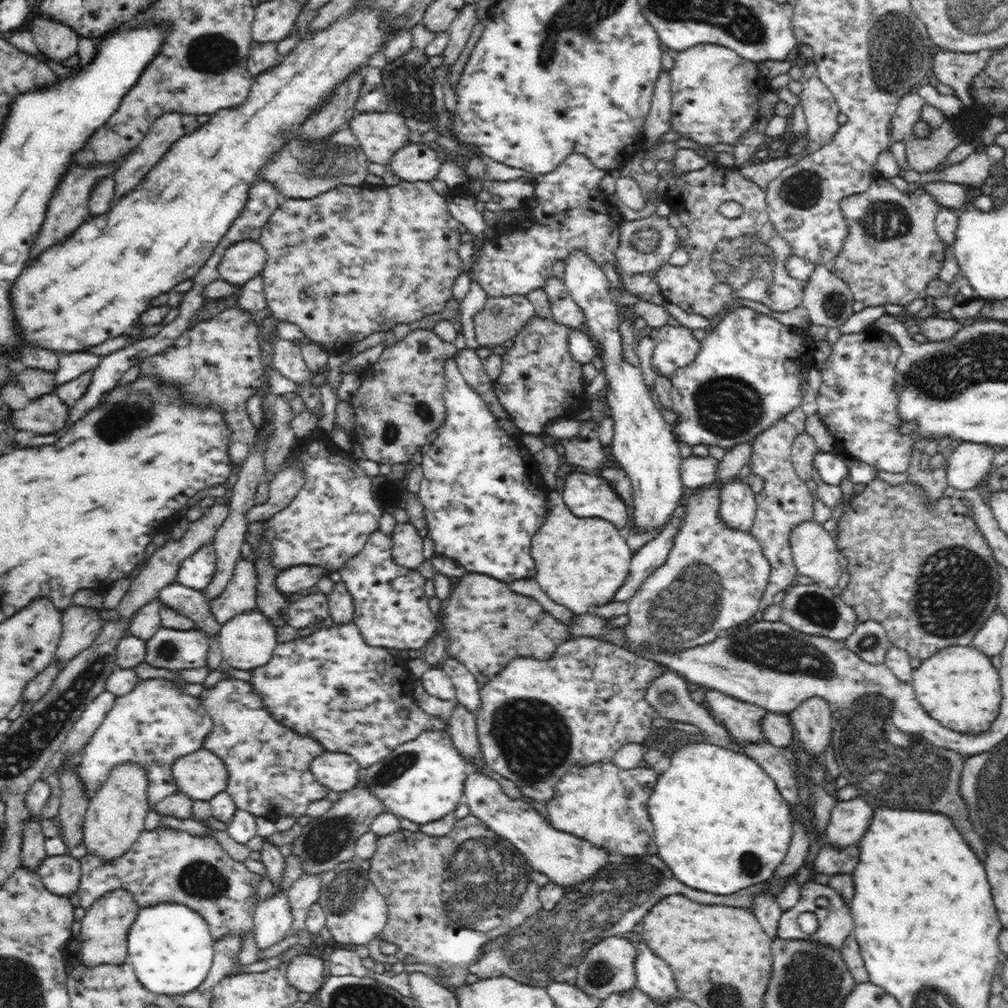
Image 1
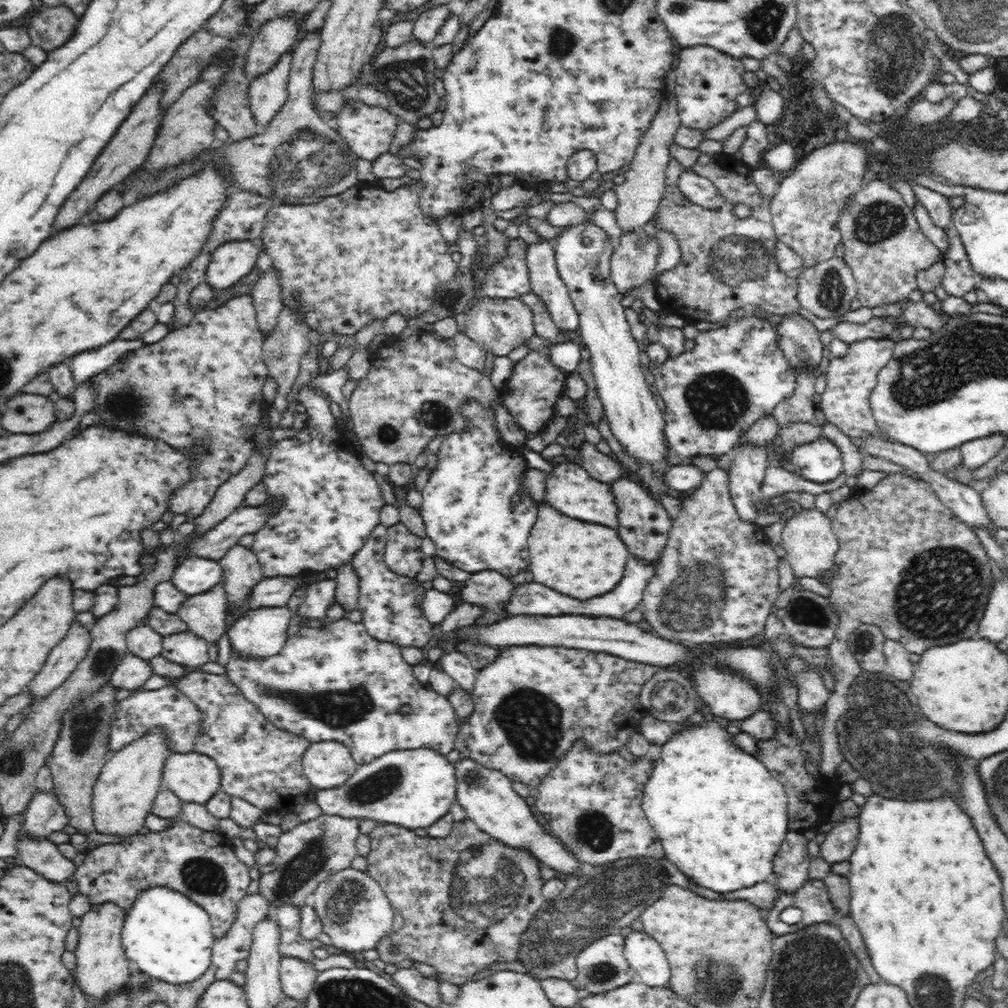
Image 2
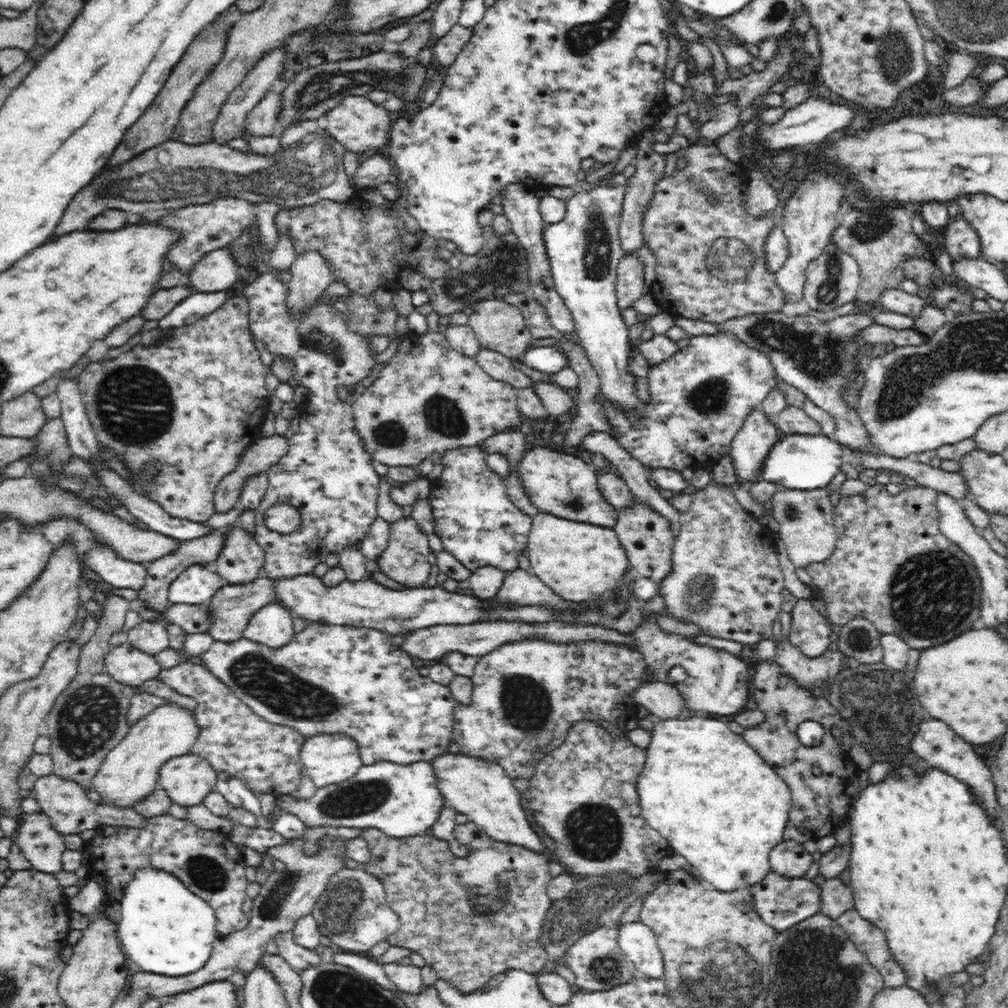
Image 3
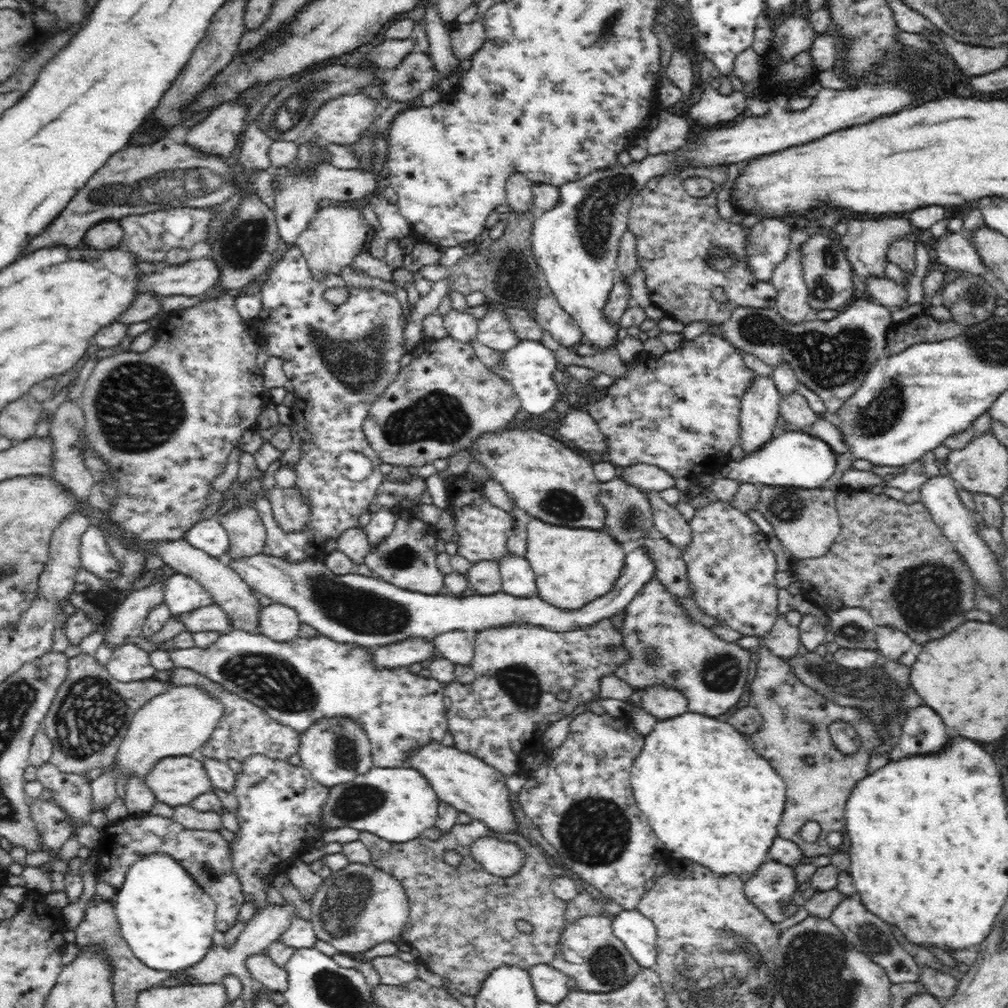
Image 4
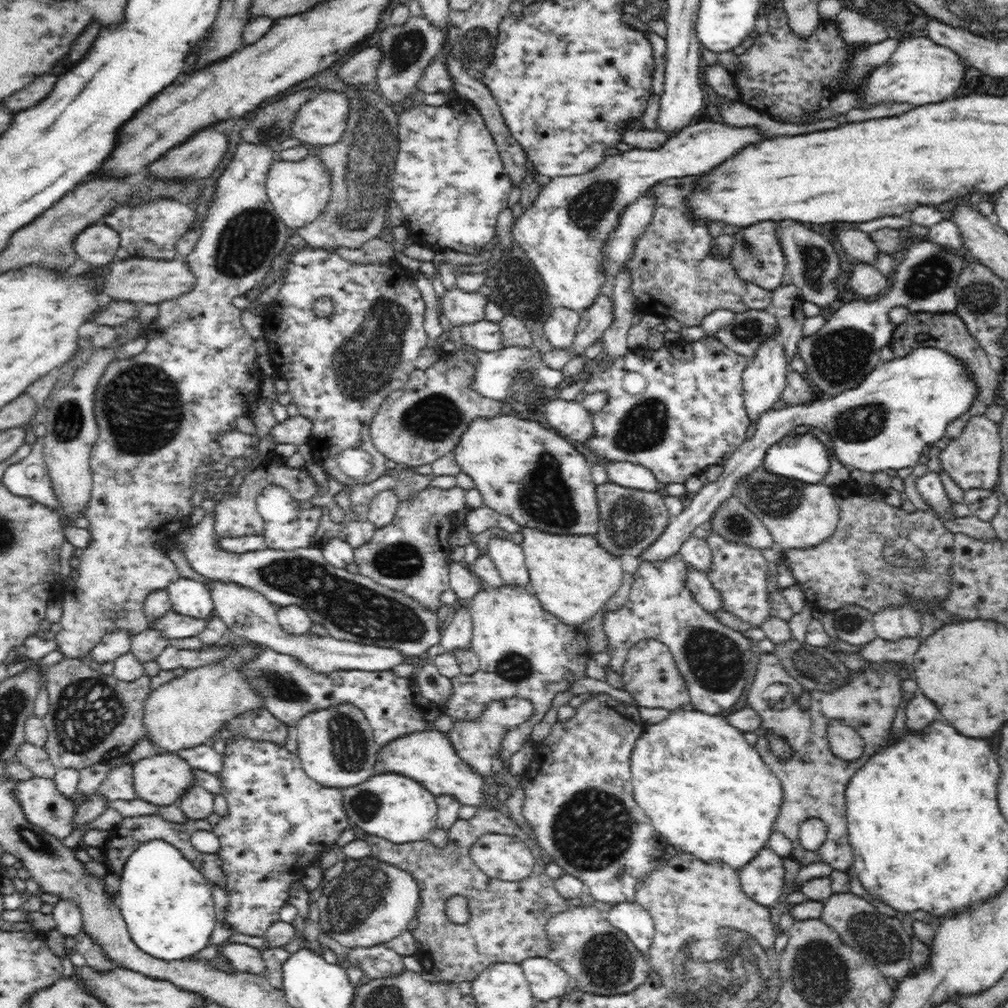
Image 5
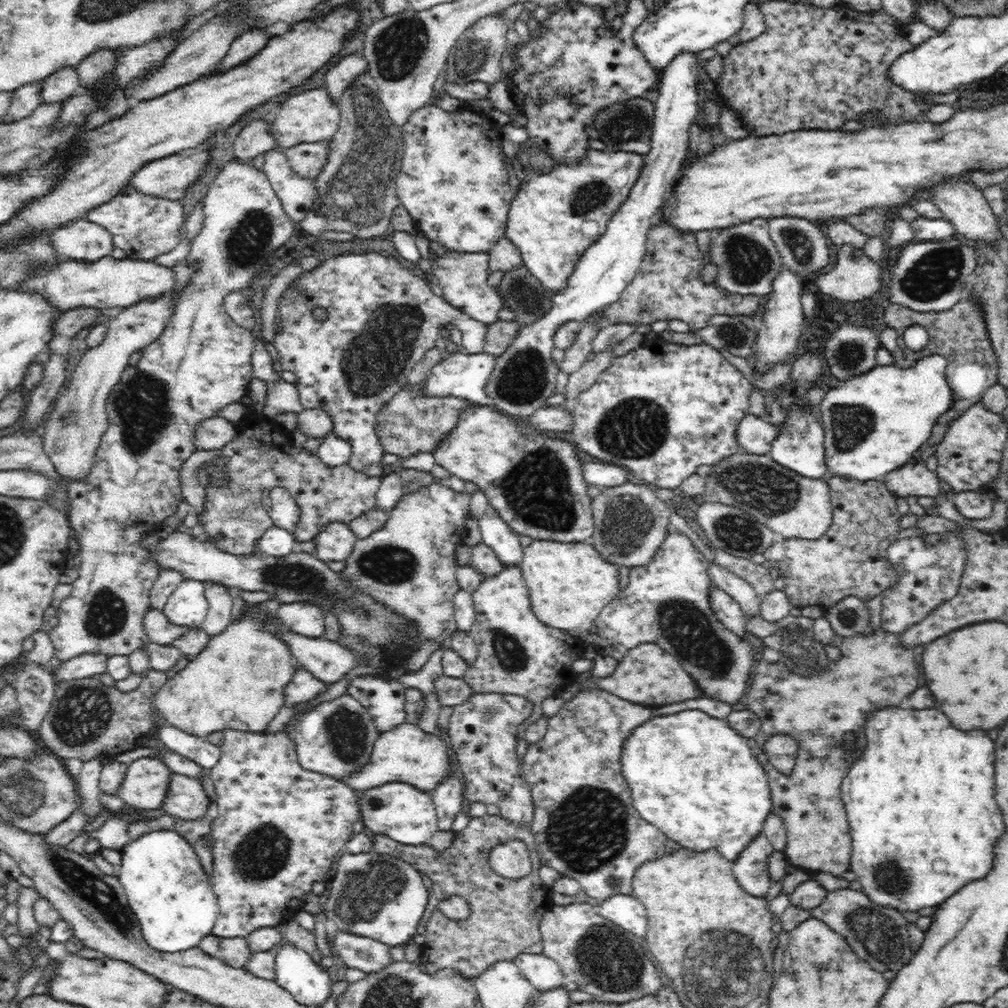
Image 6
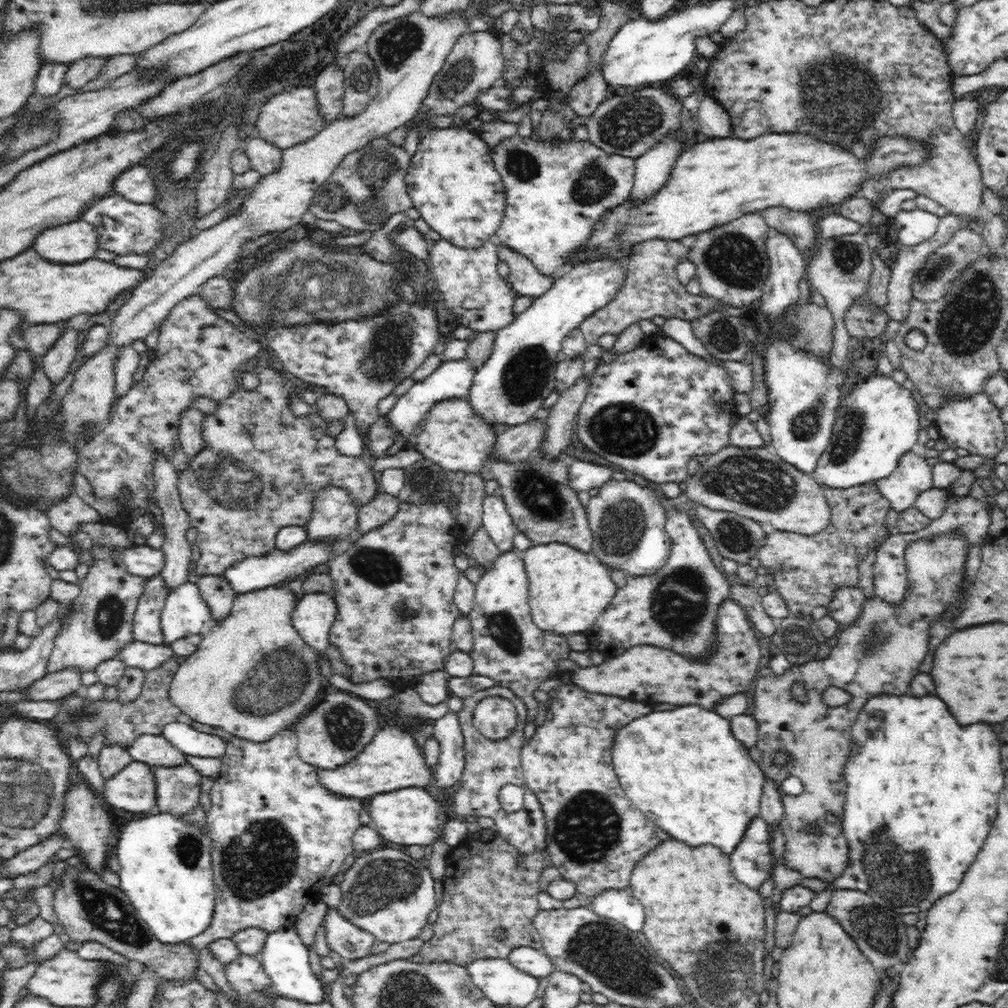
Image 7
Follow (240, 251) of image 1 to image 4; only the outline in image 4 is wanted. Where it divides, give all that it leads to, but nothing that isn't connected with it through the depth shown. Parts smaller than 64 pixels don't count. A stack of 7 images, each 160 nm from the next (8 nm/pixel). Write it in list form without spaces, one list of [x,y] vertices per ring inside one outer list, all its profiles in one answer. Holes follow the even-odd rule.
[[[206,255],[180,265],[166,265],[162,272],[144,276],[153,296],[198,296],[213,290],[220,280],[219,264]]]

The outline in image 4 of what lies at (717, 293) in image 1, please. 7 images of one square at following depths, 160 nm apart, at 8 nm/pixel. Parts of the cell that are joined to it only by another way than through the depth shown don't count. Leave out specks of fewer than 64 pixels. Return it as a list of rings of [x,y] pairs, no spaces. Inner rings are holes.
[[[712,165],[705,168],[704,166],[695,166],[695,168],[680,168],[678,172],[668,172],[666,176],[656,177],[654,180],[650,180],[647,182],[647,185],[644,186],[643,189],[639,190],[639,194],[632,198],[631,202],[631,210],[630,210],[630,218],[628,223],[628,229],[630,229],[635,235],[637,240],[637,261],[639,265],[644,268],[644,272],[646,272],[646,286],[648,286],[648,290],[650,290],[650,300],[652,304],[656,304],[656,307],[662,309],[668,316],[672,319],[679,320],[683,322],[685,325],[693,323],[693,322],[701,322],[710,325],[721,325],[723,322],[726,322],[732,314],[732,311],[736,307],[750,307],[750,308],[774,308],[774,303],[776,302],[777,290],[774,288],[769,281],[758,281],[753,273],[746,267],[746,250],[745,250],[745,240],[749,235],[751,229],[749,227],[745,227],[740,223],[734,223],[730,221],[730,218],[723,218],[719,214],[719,210],[717,208],[717,195],[721,192],[721,186],[726,182],[726,170],[725,165]],[[689,177],[705,177],[709,178],[714,186],[713,192],[708,196],[708,198],[692,198],[686,193],[686,190],[682,187],[682,183],[684,180]],[[715,288],[722,288],[723,293],[726,295],[725,301],[718,301],[714,299],[712,295],[712,290]]]

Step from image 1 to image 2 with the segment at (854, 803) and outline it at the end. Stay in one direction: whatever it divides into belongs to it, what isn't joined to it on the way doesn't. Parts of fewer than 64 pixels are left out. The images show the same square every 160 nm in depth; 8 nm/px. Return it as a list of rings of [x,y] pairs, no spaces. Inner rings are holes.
[[[860,815],[844,817],[839,820],[826,834],[824,841],[819,844],[819,854],[829,864],[849,860],[857,845],[860,825]]]

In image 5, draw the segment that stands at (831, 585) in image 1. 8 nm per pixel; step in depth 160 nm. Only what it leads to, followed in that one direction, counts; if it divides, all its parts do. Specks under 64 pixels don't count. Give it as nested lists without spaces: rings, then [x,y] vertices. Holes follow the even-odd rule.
[[[763,466],[741,479],[733,495],[766,525],[775,545],[781,550],[808,550],[809,547],[820,546],[832,537],[841,517],[828,485],[806,484],[768,473]]]

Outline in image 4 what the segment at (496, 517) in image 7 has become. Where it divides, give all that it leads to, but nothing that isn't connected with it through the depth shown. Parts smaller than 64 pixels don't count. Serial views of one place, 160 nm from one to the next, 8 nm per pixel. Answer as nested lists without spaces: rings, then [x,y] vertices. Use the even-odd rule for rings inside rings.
[[[511,553],[500,560],[499,570],[502,576],[502,592],[515,597],[528,597],[537,594],[536,575],[525,558]]]

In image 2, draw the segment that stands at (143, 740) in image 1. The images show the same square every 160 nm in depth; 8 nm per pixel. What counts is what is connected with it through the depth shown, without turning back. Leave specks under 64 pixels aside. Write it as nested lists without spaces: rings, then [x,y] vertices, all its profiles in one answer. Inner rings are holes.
[[[164,686],[160,690],[138,689],[120,701],[112,717],[110,732],[110,754],[122,750],[129,743],[139,739],[153,728],[166,728],[166,738],[170,739],[171,753],[189,753],[201,732],[201,714],[193,701],[190,701],[175,686]]]

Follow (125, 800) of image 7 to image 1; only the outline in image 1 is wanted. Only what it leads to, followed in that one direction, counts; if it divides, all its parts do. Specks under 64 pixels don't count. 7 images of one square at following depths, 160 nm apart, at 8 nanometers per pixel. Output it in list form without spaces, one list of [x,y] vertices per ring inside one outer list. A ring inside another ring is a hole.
[[[204,747],[177,759],[172,774],[185,796],[206,801],[225,790],[229,775],[225,762]]]

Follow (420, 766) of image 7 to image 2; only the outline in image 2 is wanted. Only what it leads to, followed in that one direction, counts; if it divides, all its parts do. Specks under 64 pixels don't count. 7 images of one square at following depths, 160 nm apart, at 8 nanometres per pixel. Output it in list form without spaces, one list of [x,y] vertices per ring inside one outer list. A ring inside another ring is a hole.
[[[472,759],[457,761],[454,764],[456,769],[456,799],[458,804],[461,804],[466,811],[467,818],[472,820],[482,832],[488,833],[495,841],[500,841],[512,848],[519,848],[520,850],[528,851],[533,859],[538,860],[542,866],[549,866],[557,873],[573,874],[581,865],[574,854],[568,854],[568,850],[564,850],[561,841],[558,837],[554,838],[552,834],[548,834],[540,823],[536,821],[535,814],[532,814],[531,808],[524,798],[520,797],[512,789],[512,781],[504,776],[500,771],[489,769],[482,766],[480,763],[474,762]]]

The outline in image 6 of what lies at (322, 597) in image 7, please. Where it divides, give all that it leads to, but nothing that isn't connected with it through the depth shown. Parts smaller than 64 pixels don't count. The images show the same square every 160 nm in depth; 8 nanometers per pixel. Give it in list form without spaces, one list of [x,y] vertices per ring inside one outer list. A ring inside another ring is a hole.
[[[314,603],[281,604],[280,621],[302,637],[320,638],[324,632],[324,613]]]

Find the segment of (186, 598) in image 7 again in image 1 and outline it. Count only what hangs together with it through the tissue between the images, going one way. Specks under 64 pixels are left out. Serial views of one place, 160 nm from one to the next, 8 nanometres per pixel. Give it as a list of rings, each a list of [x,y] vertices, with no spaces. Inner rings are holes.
[[[214,542],[203,544],[195,554],[182,561],[177,573],[178,583],[203,592],[216,574],[216,560]]]

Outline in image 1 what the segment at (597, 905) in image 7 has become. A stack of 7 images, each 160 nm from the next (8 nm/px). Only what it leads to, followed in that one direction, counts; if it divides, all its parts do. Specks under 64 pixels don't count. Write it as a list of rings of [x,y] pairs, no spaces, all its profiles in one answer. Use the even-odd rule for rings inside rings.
[[[644,941],[634,943],[637,947],[635,971],[637,987],[649,995],[656,1003],[664,1004],[667,1000],[678,996],[672,970],[664,960],[651,951]]]

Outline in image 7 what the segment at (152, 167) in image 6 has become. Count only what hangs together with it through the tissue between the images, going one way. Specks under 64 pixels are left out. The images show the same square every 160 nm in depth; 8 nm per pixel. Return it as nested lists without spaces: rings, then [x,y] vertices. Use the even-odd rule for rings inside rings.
[[[143,165],[129,167],[113,181],[113,193],[137,204],[153,204],[161,194],[154,175]]]

